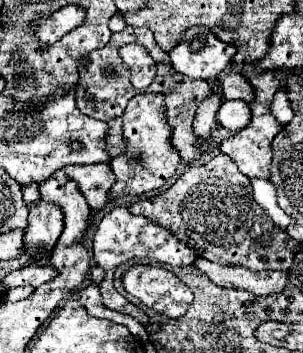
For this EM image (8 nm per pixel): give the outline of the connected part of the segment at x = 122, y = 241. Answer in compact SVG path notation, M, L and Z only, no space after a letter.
M114 206L110 208L104 218L100 220L98 228L96 228L96 234L94 234L94 248L92 248L92 256L96 260L96 264L100 268L104 268L104 280L100 282L100 292L102 292L102 302L106 308L110 310L116 310L116 312L124 312L124 314L130 314L134 316L146 330L156 330L158 326L150 322L150 318L138 308L134 306L132 302L128 302L122 294L118 294L114 290L114 270L120 262L126 262L126 260L132 260L132 258L144 258L144 260L158 260L162 264L168 264L168 266L188 266L188 264L194 264L194 260L198 258L196 250L192 250L190 246L186 246L184 242L180 242L174 232L170 228L164 228L164 226L158 226L154 222L150 222L148 218L144 216L134 216L128 212L128 208L124 206Z

